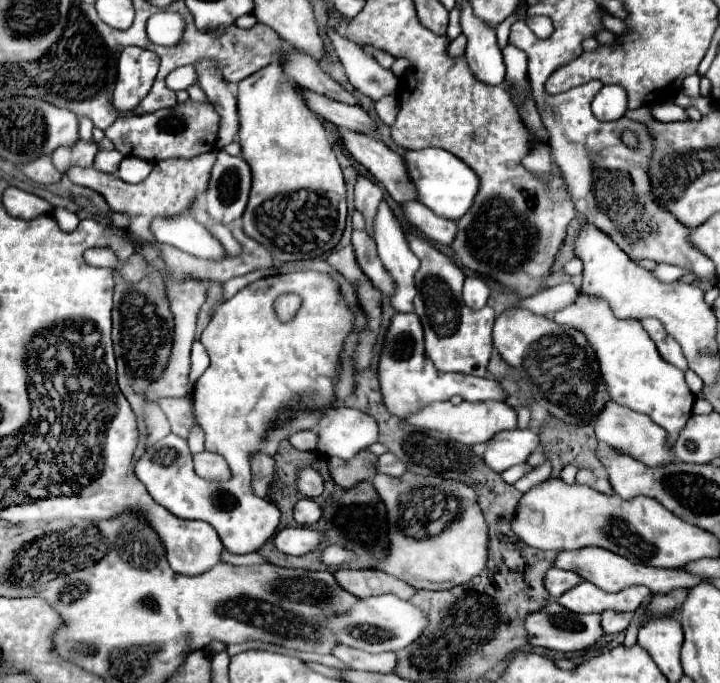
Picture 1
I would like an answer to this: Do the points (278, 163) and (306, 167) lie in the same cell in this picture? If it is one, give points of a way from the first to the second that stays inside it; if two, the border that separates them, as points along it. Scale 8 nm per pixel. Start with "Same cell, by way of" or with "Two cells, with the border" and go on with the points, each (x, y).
Same cell, by way of (292, 163)

